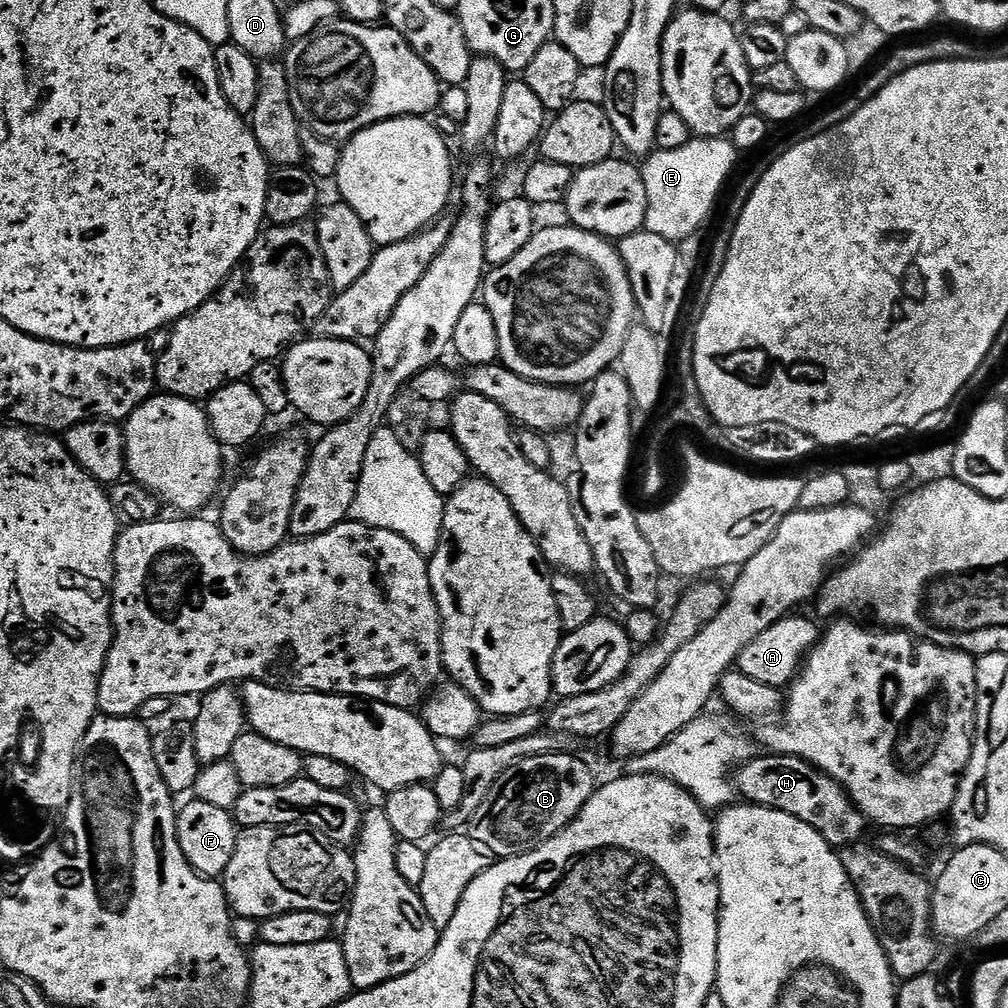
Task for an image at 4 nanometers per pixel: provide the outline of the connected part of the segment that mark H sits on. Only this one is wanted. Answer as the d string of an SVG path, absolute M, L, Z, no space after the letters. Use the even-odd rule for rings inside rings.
M757 754L735 769L734 788L749 805L758 808L776 808L786 816L798 818L817 832L829 848L842 849L855 844L866 827L863 814L848 797L848 791L834 778L818 770L810 762L793 756Z

